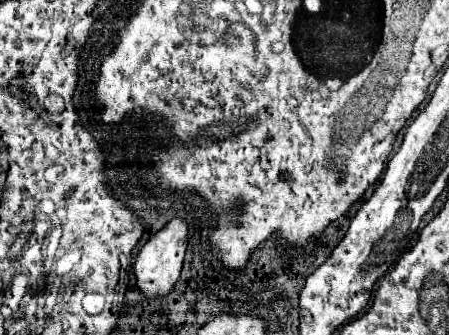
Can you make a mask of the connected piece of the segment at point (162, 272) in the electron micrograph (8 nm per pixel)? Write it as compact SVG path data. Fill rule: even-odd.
M180 217L168 221L160 231L156 231L144 243L144 247L140 249L140 253L136 257L134 273L136 273L136 279L138 279L138 287L146 297L166 295L174 287L174 283L180 277L186 247L188 247L188 223L184 219L180 219Z

